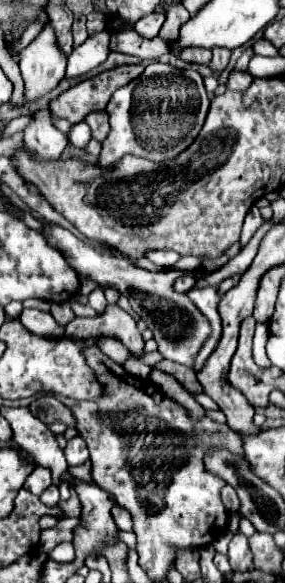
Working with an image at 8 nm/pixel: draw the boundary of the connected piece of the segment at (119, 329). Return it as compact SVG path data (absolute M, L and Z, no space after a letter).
M107 304L105 312L95 318L75 317L65 326L67 338L97 338L111 336L123 342L135 356L143 354L143 338L137 330L133 316L129 316L119 304Z

